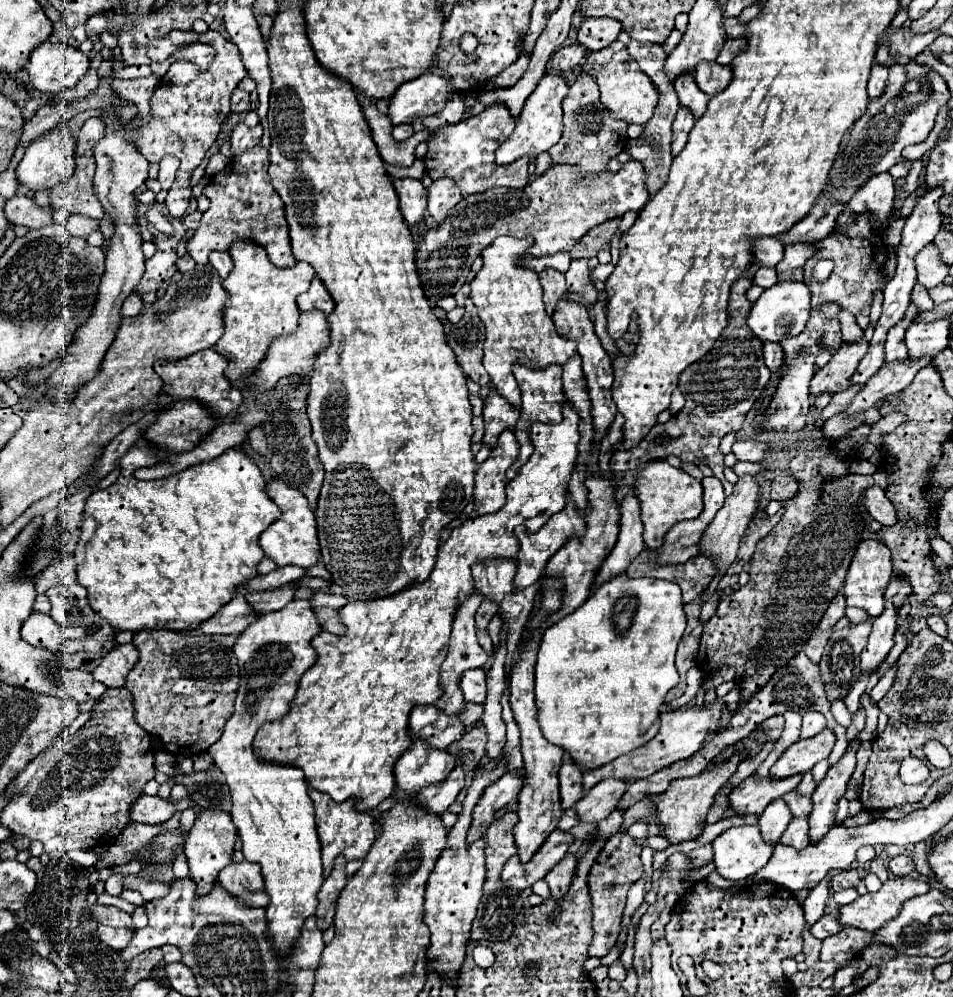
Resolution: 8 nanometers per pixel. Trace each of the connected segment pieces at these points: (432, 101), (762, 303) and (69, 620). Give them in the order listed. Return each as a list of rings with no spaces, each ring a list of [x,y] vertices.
[[[424,73],[404,83],[390,99],[388,117],[394,125],[412,123],[418,117],[428,117],[444,109],[452,87],[448,79],[434,73]]]
[[[780,281],[772,287],[768,287],[754,303],[746,317],[746,325],[752,329],[752,333],[760,341],[782,341],[788,333],[788,337],[798,335],[810,317],[810,289],[804,283],[796,281]]]
[[[56,585],[50,587],[44,593],[50,603],[52,611],[50,615],[60,627],[84,627],[88,637],[98,637],[100,641],[112,641],[114,643],[114,631],[110,629],[108,621],[96,615],[96,611],[88,605],[86,589],[82,585]]]

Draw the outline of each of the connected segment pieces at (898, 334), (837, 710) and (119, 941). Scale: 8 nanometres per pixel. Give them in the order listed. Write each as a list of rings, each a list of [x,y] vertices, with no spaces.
[[[910,305],[904,319],[898,321],[890,331],[888,331],[888,339],[884,343],[884,363],[892,363],[892,361],[904,361],[908,359],[908,349],[904,345],[904,331],[912,325],[914,317],[920,313],[920,309],[916,305]]]
[[[844,701],[832,703],[832,715],[834,715],[834,719],[836,719],[840,725],[844,725],[844,727],[848,727],[848,725],[852,723],[852,713],[850,713],[848,707],[844,705]]]
[[[98,925],[98,937],[102,943],[106,943],[108,947],[122,951],[130,941],[132,941],[132,929],[114,929],[114,927],[106,927],[106,925]]]

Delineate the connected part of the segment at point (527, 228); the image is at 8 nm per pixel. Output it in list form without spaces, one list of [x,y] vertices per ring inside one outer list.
[[[636,159],[624,163],[616,173],[606,169],[600,177],[576,177],[576,169],[572,169],[572,165],[550,165],[546,173],[528,183],[524,189],[494,187],[484,193],[470,195],[452,209],[442,225],[436,225],[436,229],[430,229],[422,237],[422,243],[416,249],[420,283],[434,303],[444,295],[454,295],[464,283],[464,277],[448,277],[448,269],[470,269],[482,249],[500,235],[532,235],[532,257],[556,255],[558,251],[570,251],[584,233],[588,233],[588,229],[614,217],[622,217],[626,211],[640,211],[648,197],[646,169]]]

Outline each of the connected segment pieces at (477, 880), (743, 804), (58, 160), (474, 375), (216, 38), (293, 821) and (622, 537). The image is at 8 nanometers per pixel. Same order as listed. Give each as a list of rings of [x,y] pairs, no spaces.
[[[504,755],[496,759],[494,769],[484,769],[482,765],[478,765],[476,775],[472,779],[472,785],[470,785],[466,799],[462,803],[462,811],[458,813],[458,821],[448,831],[448,843],[446,843],[442,855],[438,857],[438,861],[428,877],[426,903],[424,903],[424,909],[426,909],[424,923],[430,927],[430,933],[432,933],[428,959],[434,959],[428,963],[428,969],[440,973],[442,977],[450,977],[452,981],[456,981],[456,975],[458,975],[462,961],[464,961],[464,955],[466,955],[470,927],[472,927],[472,921],[476,917],[478,903],[482,899],[482,885],[484,885],[484,877],[486,877],[486,861],[484,861],[486,841],[484,841],[484,837],[474,841],[474,843],[466,841],[466,833],[468,833],[470,823],[472,823],[472,809],[480,801],[484,789],[492,781],[500,779],[506,771],[508,771],[508,761]]]
[[[750,775],[744,779],[742,787],[738,785],[730,793],[730,805],[736,813],[762,813],[766,805],[784,793],[790,793],[796,789],[800,783],[802,775],[792,775],[784,779],[774,779],[774,777],[756,777]]]
[[[54,127],[46,133],[42,133],[36,141],[32,141],[26,147],[26,153],[22,161],[16,167],[16,177],[20,185],[24,185],[28,191],[38,191],[44,187],[56,187],[58,183],[64,183],[74,173],[74,153],[76,153],[76,137],[62,127]]]
[[[470,299],[466,301],[464,317],[448,331],[448,345],[452,347],[456,361],[472,381],[476,381],[478,385],[490,385],[490,377],[482,365],[484,327]]]
[[[208,29],[206,33],[168,33],[168,37],[154,37],[148,45],[148,55],[150,51],[174,51],[186,43],[210,43],[216,49],[216,59],[206,71],[200,71],[194,63],[190,61],[176,61],[170,65],[168,73],[160,79],[160,85],[156,87],[152,99],[150,99],[150,109],[152,109],[152,121],[146,125],[136,127],[138,129],[138,145],[142,155],[148,161],[160,161],[166,155],[174,155],[180,159],[180,167],[176,173],[176,181],[168,191],[166,197],[166,207],[172,217],[182,217],[188,209],[192,189],[190,189],[190,177],[192,171],[202,163],[206,151],[212,147],[212,143],[218,139],[220,127],[230,115],[230,95],[234,87],[242,81],[246,75],[242,57],[238,47],[222,37],[220,31]]]
[[[290,601],[284,609],[272,611],[256,619],[244,633],[238,635],[238,641],[232,649],[240,665],[240,687],[236,691],[234,713],[226,721],[222,737],[208,749],[208,753],[214,759],[214,765],[226,775],[226,783],[230,787],[232,821],[242,839],[242,853],[246,861],[260,863],[262,867],[264,889],[270,897],[270,903],[266,905],[266,919],[268,919],[266,935],[270,941],[274,941],[274,951],[280,957],[288,957],[288,953],[292,953],[292,945],[298,941],[304,921],[316,911],[316,905],[318,905],[316,893],[324,881],[322,855],[320,855],[320,841],[316,837],[316,827],[314,827],[314,807],[312,807],[312,799],[308,797],[308,783],[304,781],[304,773],[298,767],[282,765],[282,763],[274,763],[274,761],[266,761],[258,757],[252,747],[252,741],[256,731],[264,723],[284,717],[288,713],[294,701],[294,695],[298,691],[300,677],[316,661],[316,651],[312,649],[310,641],[320,631],[322,627],[316,615],[312,613],[310,603]]]
[[[630,489],[630,493],[622,499],[620,503],[620,533],[618,541],[612,549],[612,553],[606,557],[604,565],[600,567],[594,585],[600,585],[620,573],[626,571],[626,567],[644,551],[644,541],[642,541],[642,521],[640,521],[640,503]]]

